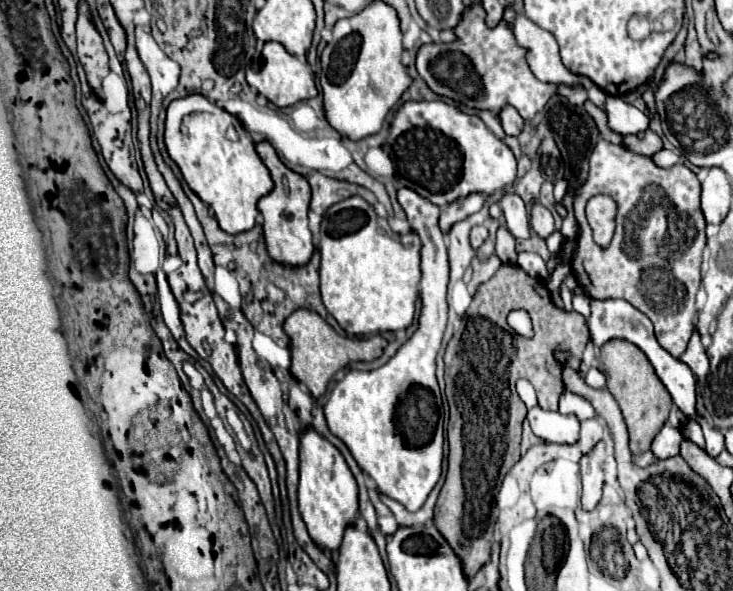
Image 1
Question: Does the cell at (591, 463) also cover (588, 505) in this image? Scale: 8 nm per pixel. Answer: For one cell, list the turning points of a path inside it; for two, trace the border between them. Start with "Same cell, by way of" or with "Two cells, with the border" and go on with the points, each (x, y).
Same cell, by way of (589, 484)

